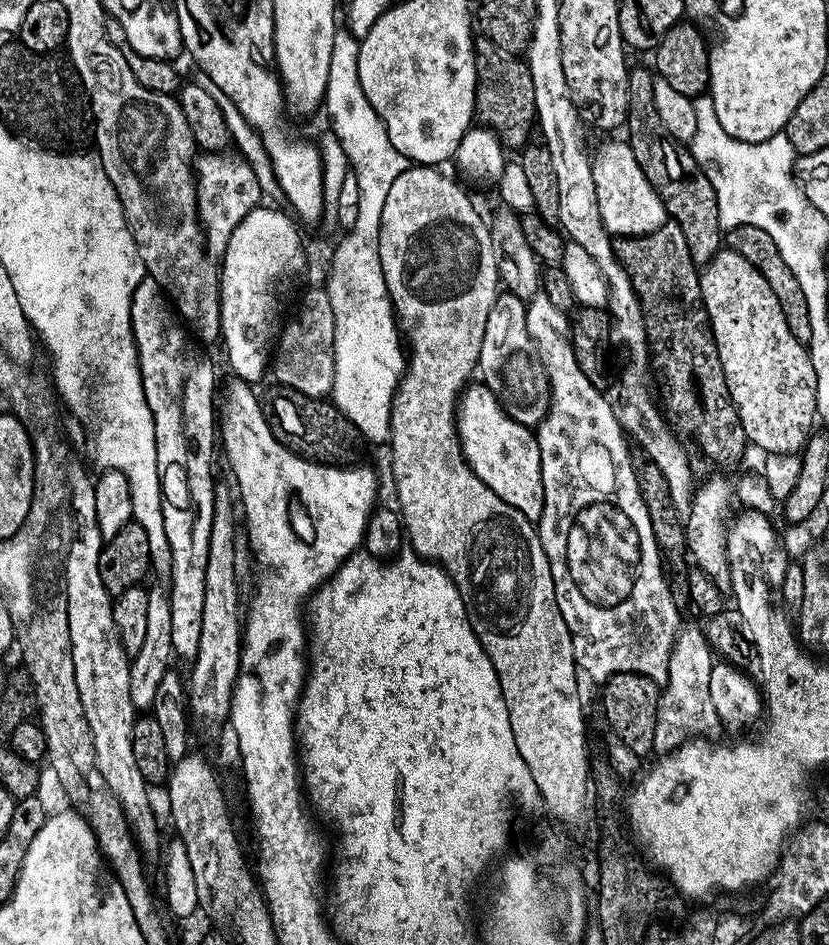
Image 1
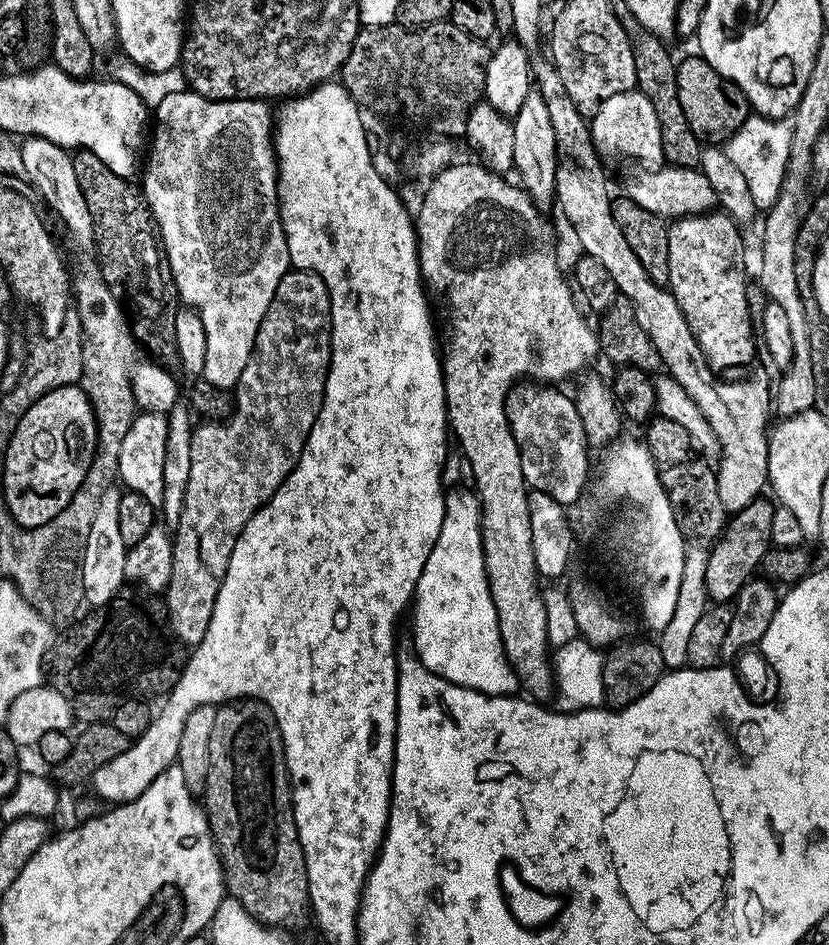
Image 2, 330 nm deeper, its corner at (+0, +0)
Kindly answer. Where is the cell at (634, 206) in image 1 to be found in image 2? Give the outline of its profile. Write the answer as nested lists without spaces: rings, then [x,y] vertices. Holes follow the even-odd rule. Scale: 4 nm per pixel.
[[[639,90],[614,94],[614,98],[606,98],[596,115],[590,120],[590,140],[597,144],[604,152],[612,156],[625,156],[628,160],[641,160],[644,166],[660,166],[665,163],[664,151],[662,150],[662,130],[658,126],[658,114],[654,114],[654,106],[646,94]]]

